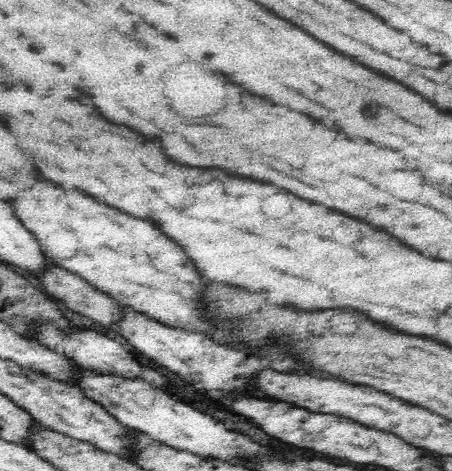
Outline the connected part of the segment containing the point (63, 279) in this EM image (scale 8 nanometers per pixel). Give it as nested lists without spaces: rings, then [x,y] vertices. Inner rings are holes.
[[[50,264],[38,278],[43,283],[42,290],[50,298],[56,301],[63,301],[68,309],[75,311],[75,313],[85,315],[85,317],[89,317],[91,321],[99,323],[105,329],[118,329],[118,323],[124,316],[125,308],[120,303],[117,303],[110,295],[99,291],[97,288],[93,288],[84,279],[81,279],[81,277],[53,264]]]

